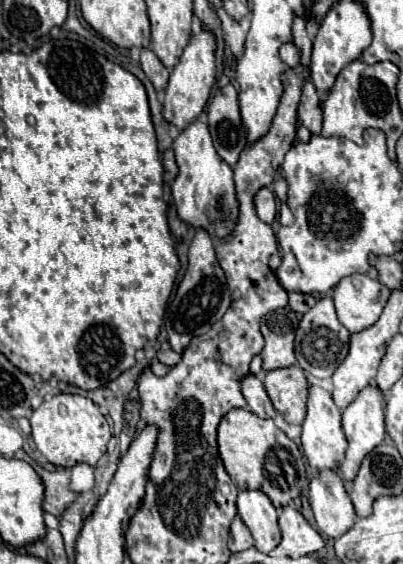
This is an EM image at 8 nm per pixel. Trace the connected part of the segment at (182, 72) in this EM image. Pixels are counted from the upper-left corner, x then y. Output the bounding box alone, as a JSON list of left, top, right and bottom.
[163,27,217,129]

